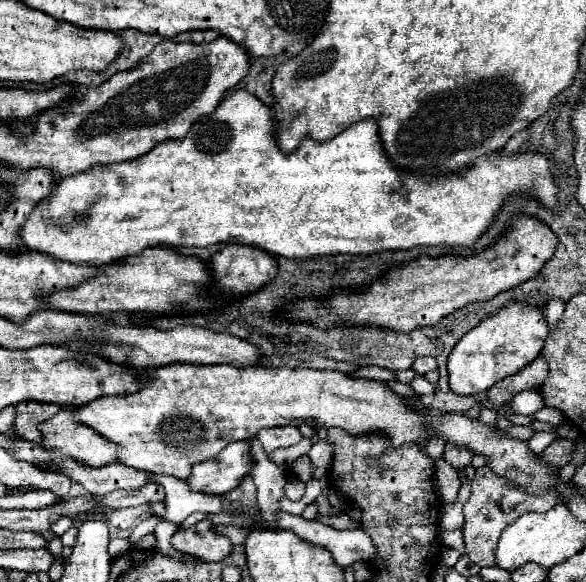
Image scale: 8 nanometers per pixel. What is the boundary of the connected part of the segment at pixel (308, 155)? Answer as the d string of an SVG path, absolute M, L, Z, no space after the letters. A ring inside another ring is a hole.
M238 90L232 96L224 98L218 108L208 114L202 116L198 122L194 122L194 126L190 128L188 136L184 140L166 140L162 144L158 144L158 148L152 148L150 152L146 152L140 158L134 160L126 160L126 162L116 162L116 164L96 164L90 172L82 172L70 178L60 178L58 184L54 184L52 192L38 202L38 206L30 212L28 222L22 226L22 230L18 230L18 236L22 240L22 246L26 246L28 250L38 250L38 252L46 252L56 256L58 260L66 260L72 264L92 264L92 266L104 266L110 264L112 260L118 260L122 256L128 254L136 254L142 252L146 248L154 248L154 246L170 246L170 248L192 248L192 246L212 246L212 244L246 244L246 246L254 246L254 248L262 248L272 256L284 256L284 258L310 258L310 256L322 256L322 254L374 254L374 252L384 252L384 250L410 250L414 246L438 246L438 244L446 244L446 246L464 246L470 248L490 226L490 222L494 220L496 212L500 210L500 206L504 204L504 200L512 194L532 194L534 198L538 198L542 204L546 204L548 208L558 208L558 188L550 170L552 162L546 156L540 154L518 154L518 156L506 156L502 152L490 154L490 156L482 156L480 160L476 160L476 164L472 168L466 168L458 174L450 174L450 176L416 176L410 172L402 172L398 168L394 168L382 148L382 142L378 138L378 126L374 120L362 120L352 124L350 128L346 128L344 132L340 132L336 138L326 140L326 142L314 142L312 138L302 140L300 148L296 152L292 152L290 156L284 156L278 150L278 142L274 138L274 122L272 122L272 108L262 104L256 96Z

